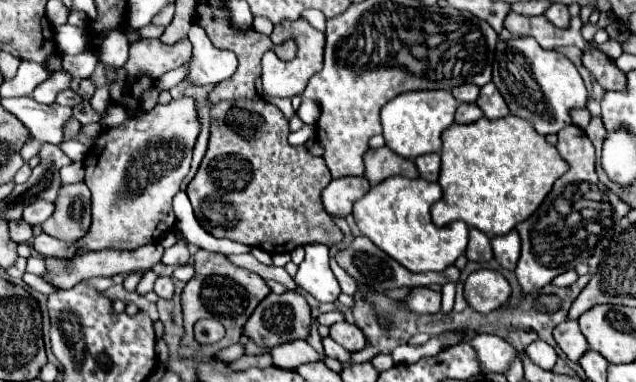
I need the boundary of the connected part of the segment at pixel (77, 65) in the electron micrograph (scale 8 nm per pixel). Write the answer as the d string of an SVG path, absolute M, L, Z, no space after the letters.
M90 51L90 53L84 53L84 55L66 55L62 57L62 65L68 73L72 73L74 77L78 79L88 79L96 67L96 59L98 59L98 53L96 51Z

